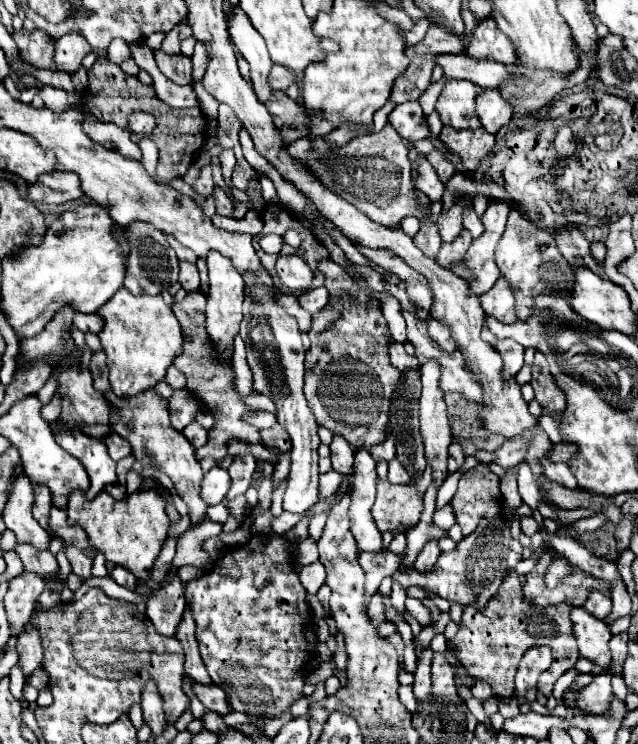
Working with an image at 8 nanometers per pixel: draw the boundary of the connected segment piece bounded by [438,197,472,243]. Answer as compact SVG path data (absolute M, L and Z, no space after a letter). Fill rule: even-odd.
M472 197L468 201L464 201L464 203L452 205L448 213L442 213L438 217L438 229L440 229L442 243L452 243L452 241L456 241L460 237L460 233L464 229L462 227L462 213L464 213L464 209L470 207L470 201L472 201Z

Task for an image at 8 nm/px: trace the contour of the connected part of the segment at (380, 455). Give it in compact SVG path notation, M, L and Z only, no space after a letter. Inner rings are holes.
M388 435L388 439L386 439L384 445L370 447L368 451L376 459L376 463L380 463L380 461L392 461L396 457L396 437Z

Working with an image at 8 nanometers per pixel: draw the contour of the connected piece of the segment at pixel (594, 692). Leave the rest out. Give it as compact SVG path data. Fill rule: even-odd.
M600 673L594 677L594 681L590 685L586 685L578 697L576 697L576 707L594 715L604 715L604 711L608 711L610 707L610 699L612 699L612 675L610 673Z

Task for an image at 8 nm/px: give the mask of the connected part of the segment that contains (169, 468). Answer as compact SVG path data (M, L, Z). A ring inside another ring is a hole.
M144 391L140 397L142 401L132 401L132 407L122 409L124 421L122 425L112 425L112 431L124 437L132 445L132 453L136 461L140 461L144 467L154 465L172 479L174 491L188 505L188 517L192 525L198 525L206 519L208 505L200 499L202 469L200 469L200 463L196 461L194 447L188 443L188 439L182 433L172 429L170 415L168 415L168 403L164 399L160 399L154 391Z

